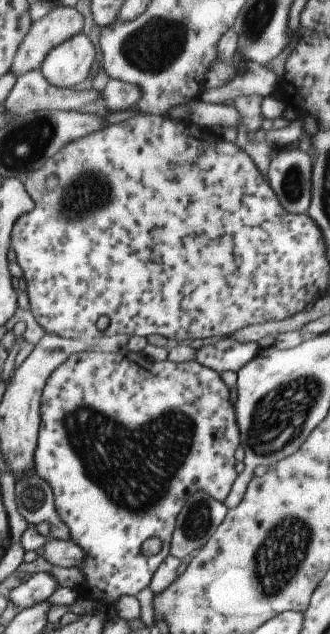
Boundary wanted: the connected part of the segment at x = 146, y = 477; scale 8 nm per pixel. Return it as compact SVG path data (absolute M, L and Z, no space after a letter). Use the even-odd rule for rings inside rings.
M126 349L113 353L85 350L70 355L59 367L56 367L47 378L41 394L40 426L34 453L34 471L51 486L58 516L70 529L71 540L84 549L84 562L77 568L85 574L86 581L82 587L74 590L76 595L99 600L102 605L114 606L115 600L121 595L136 596L144 587L149 586L153 574L170 554L170 541L176 519L190 495L199 490L208 493L221 503L226 500L238 476L235 470L237 461L233 455L239 445L240 431L235 408L229 398L229 388L217 371L201 365L196 359L178 364L169 359L155 361L143 352L130 352ZM150 537L161 539L162 547L158 554L148 557L141 553L141 544Z

